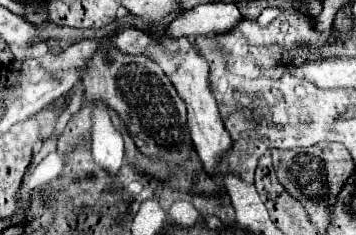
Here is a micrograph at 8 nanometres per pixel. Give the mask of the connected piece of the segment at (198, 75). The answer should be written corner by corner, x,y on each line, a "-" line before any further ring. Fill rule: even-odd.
125,29
123,33
119,33
113,41
123,53
133,53
133,55
147,55
149,59
153,59
155,63
161,65
161,69
167,73
167,77
171,79
171,83
175,85
179,97
185,101
187,105
187,127
195,145
195,151
205,167
207,173
213,173
213,169
217,167
219,155
223,151
229,149
229,133
225,131
219,111
217,111
217,101
213,99
213,93
209,89
209,63
203,59
203,55
195,49
193,39
189,37
165,37
161,35
161,39
151,37
147,31
143,29

